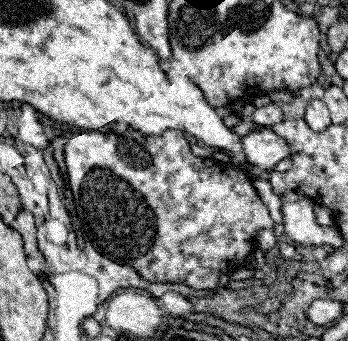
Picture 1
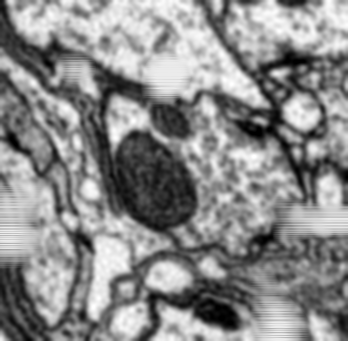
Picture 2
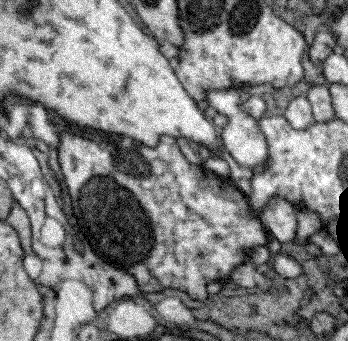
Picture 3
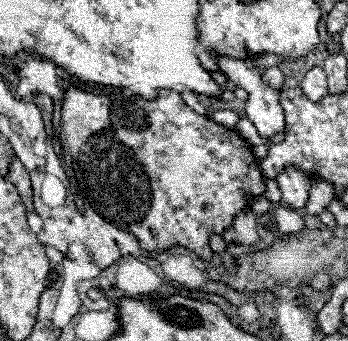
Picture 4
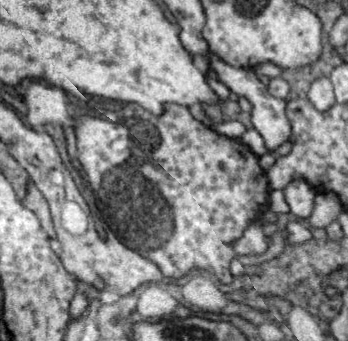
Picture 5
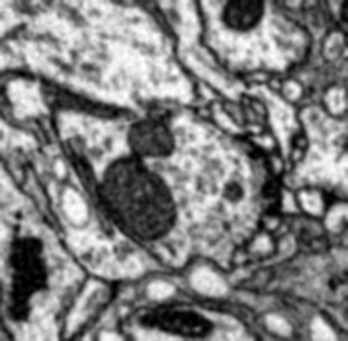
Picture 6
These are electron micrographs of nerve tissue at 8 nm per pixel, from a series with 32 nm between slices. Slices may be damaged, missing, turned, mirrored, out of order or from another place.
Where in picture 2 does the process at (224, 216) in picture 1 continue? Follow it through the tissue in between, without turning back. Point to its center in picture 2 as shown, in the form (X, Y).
(186, 171)

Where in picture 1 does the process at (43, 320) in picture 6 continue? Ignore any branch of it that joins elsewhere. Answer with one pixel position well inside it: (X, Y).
(22, 304)

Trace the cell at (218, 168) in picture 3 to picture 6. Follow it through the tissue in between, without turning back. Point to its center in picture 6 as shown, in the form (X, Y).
(223, 120)

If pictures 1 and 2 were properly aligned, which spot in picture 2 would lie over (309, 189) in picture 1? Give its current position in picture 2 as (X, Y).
(342, 159)

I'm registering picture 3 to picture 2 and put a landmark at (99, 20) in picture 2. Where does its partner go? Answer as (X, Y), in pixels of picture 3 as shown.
(54, 68)

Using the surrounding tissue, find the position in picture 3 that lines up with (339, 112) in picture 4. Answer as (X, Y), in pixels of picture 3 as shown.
(325, 141)

